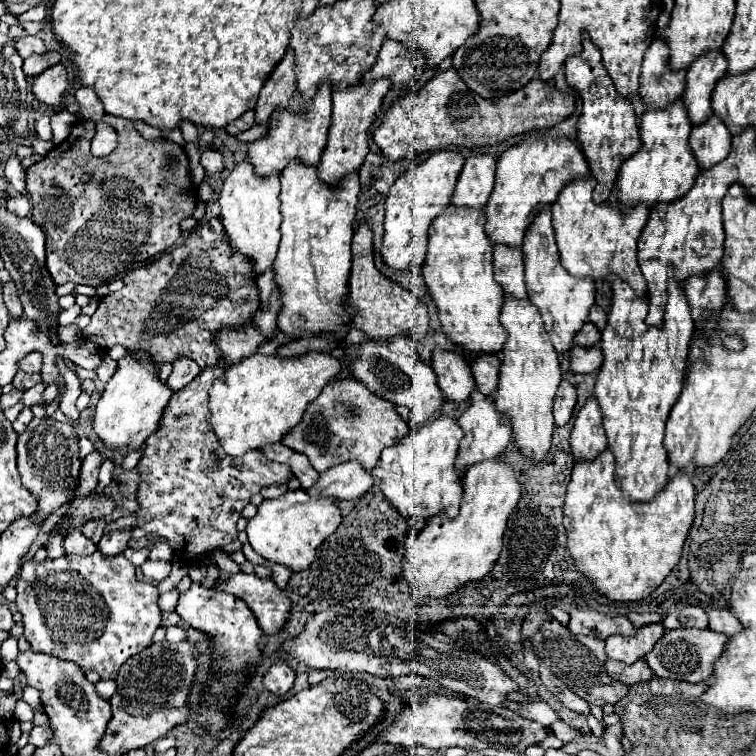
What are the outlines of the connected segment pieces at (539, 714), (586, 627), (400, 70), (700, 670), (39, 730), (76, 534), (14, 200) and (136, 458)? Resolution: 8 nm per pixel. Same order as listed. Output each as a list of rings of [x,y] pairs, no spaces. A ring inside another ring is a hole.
[[[523,701],[523,703],[507,703],[503,705],[507,709],[511,709],[513,713],[517,713],[519,717],[525,717],[525,719],[531,719],[531,721],[537,721],[541,723],[543,727],[551,727],[553,721],[559,719],[559,715],[545,703],[545,701]]]
[[[571,607],[569,611],[569,631],[581,633],[581,635],[593,635],[599,639],[607,639],[609,635],[621,633],[621,635],[633,635],[635,627],[631,621],[623,615],[605,615],[597,609],[583,609],[583,607]]]
[[[387,39],[379,51],[375,67],[363,77],[363,81],[375,81],[379,77],[391,77],[393,89],[399,89],[409,79],[419,77],[425,69],[423,51],[409,51],[403,43]]]
[[[679,627],[679,629],[667,631],[655,643],[651,653],[645,655],[645,661],[657,677],[679,679],[679,681],[687,681],[687,683],[701,683],[701,681],[709,679],[709,675],[713,671],[713,661],[719,659],[725,643],[727,643],[727,635],[723,635],[723,633],[715,633],[711,629]]]
[[[49,723],[42,726],[35,726],[30,731],[29,742],[34,746],[43,747],[47,745],[53,737]]]
[[[77,529],[65,537],[65,555],[91,555],[95,551],[97,545]]]
[[[17,195],[17,197],[11,197],[7,201],[7,211],[11,211],[13,215],[21,215],[21,217],[27,217],[29,211],[31,211],[31,203],[25,195]]]
[[[145,444],[141,446],[139,450],[133,451],[128,455],[126,455],[121,465],[121,468],[125,471],[136,468],[143,455],[144,449],[145,449]]]

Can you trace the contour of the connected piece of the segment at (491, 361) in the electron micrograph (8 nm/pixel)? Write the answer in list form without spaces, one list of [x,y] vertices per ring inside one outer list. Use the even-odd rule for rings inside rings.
[[[493,353],[485,355],[475,355],[469,359],[469,365],[473,369],[473,377],[477,383],[477,389],[485,395],[491,395],[497,389],[497,379],[499,379],[499,357]]]

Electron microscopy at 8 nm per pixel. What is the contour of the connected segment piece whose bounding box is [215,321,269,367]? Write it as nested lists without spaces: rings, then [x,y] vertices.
[[[247,323],[243,331],[219,331],[215,335],[215,347],[219,347],[219,353],[223,355],[221,367],[229,367],[237,363],[243,357],[249,357],[257,353],[261,345],[265,345],[269,339],[255,327],[255,323]]]

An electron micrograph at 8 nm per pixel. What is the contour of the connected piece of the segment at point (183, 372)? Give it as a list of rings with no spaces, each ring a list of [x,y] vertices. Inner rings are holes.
[[[179,357],[179,359],[175,359],[175,363],[173,363],[173,371],[171,371],[169,379],[167,379],[167,385],[169,385],[173,391],[179,391],[179,389],[185,387],[189,381],[193,381],[199,373],[201,373],[201,367],[199,367],[193,359]]]

